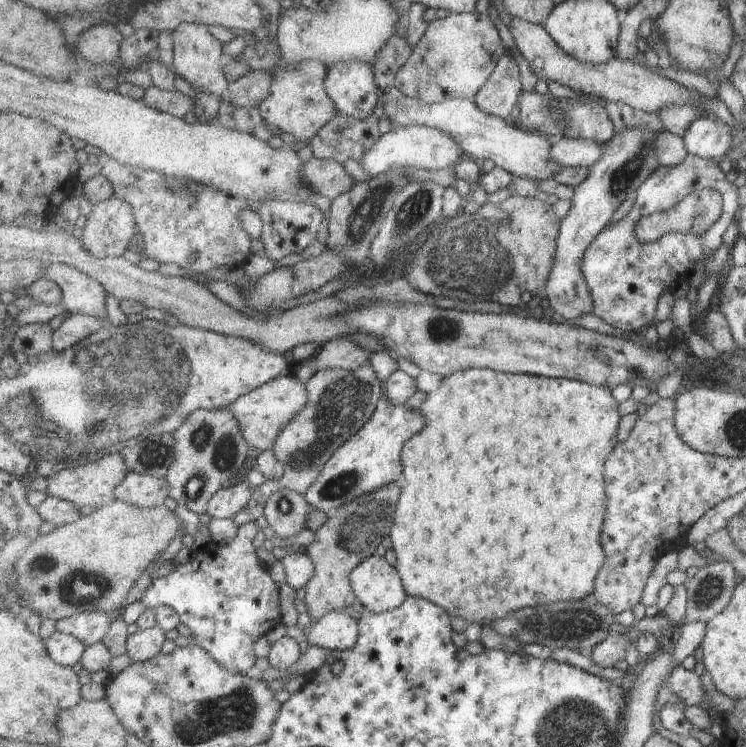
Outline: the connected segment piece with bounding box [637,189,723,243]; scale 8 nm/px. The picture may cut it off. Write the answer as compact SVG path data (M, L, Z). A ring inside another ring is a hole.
M713 189L694 191L673 208L644 216L637 236L642 243L654 243L670 231L704 234L723 212L722 196Z

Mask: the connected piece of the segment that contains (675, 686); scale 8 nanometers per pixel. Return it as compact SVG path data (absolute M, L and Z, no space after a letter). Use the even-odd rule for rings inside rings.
M677 665L671 672L667 685L684 705L706 708L706 702L704 702L706 694L699 676L694 671Z

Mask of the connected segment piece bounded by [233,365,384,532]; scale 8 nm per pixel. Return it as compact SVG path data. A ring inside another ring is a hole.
M372 365L358 367L356 370L329 368L322 369L307 384L309 387L310 400L308 406L280 433L274 450L278 458L285 464L284 478L282 480L266 480L262 485L254 487L254 498L250 506L237 514L233 520L239 527L239 532L244 525L256 523L258 518L266 515L268 499L279 490L289 488L305 495L318 481L332 457L351 438L354 438L360 430L372 420L374 413L381 404L384 394L384 384L374 372Z

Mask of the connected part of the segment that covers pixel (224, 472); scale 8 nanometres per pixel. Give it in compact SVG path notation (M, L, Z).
M200 409L176 431L174 463L167 479L171 484L171 497L179 505L203 515L208 513L215 494L228 486L244 468L251 444L241 429L241 422L230 409Z

